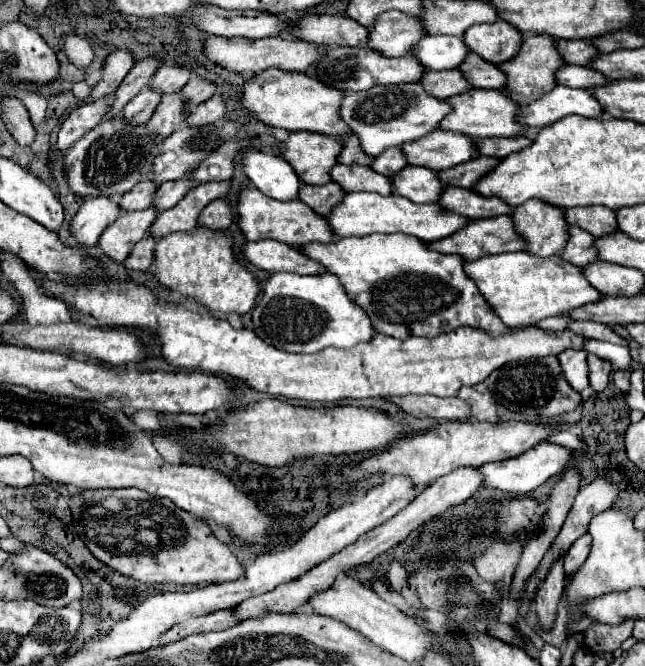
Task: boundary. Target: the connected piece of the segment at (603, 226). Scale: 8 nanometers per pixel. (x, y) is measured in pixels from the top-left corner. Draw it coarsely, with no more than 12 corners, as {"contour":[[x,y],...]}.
{"contour":[[607,206],[571,208],[565,222],[603,236],[615,232]]}

